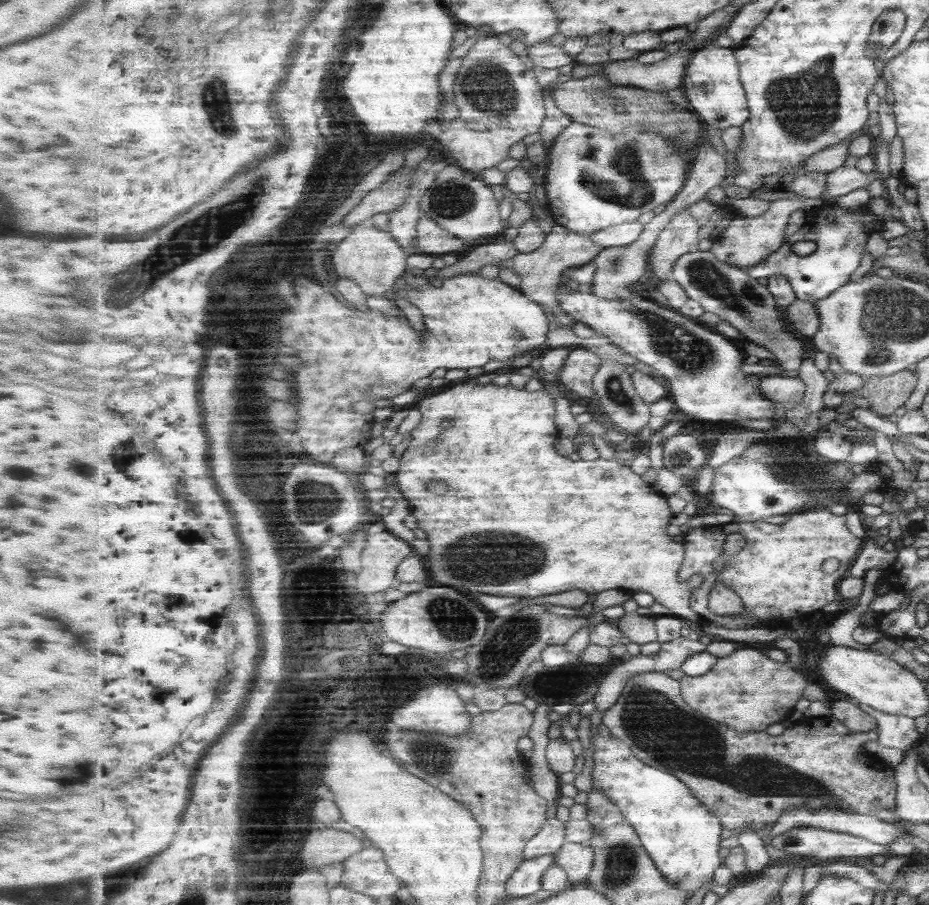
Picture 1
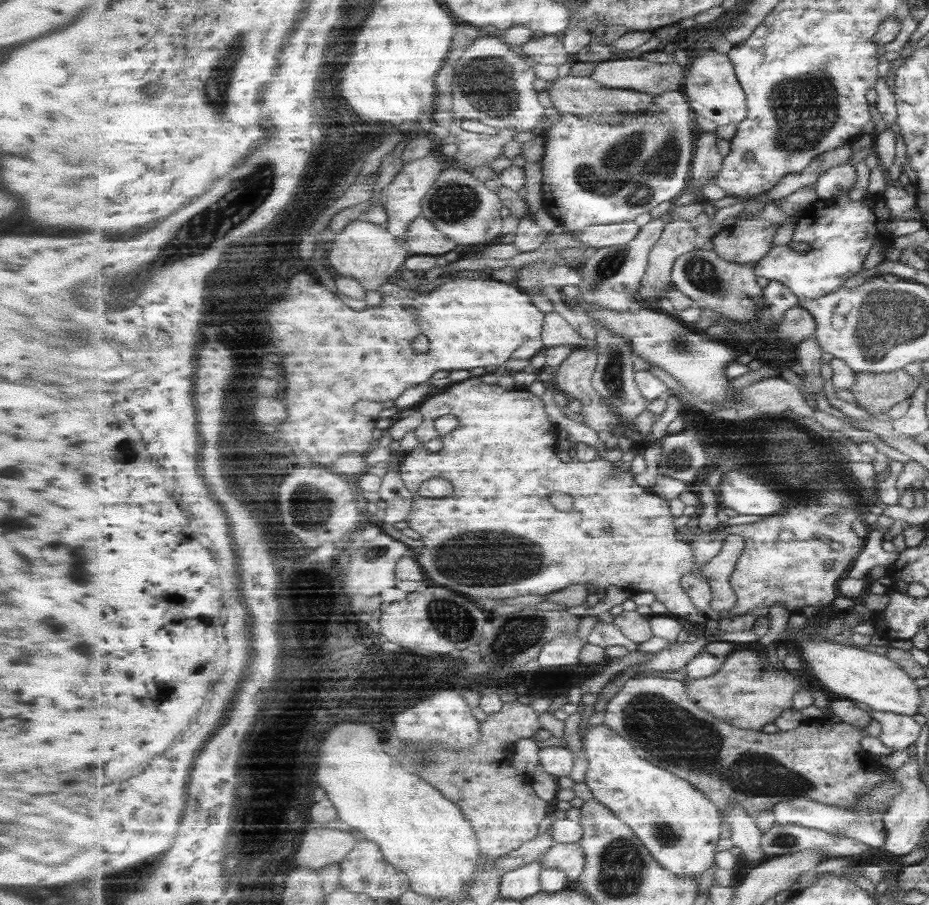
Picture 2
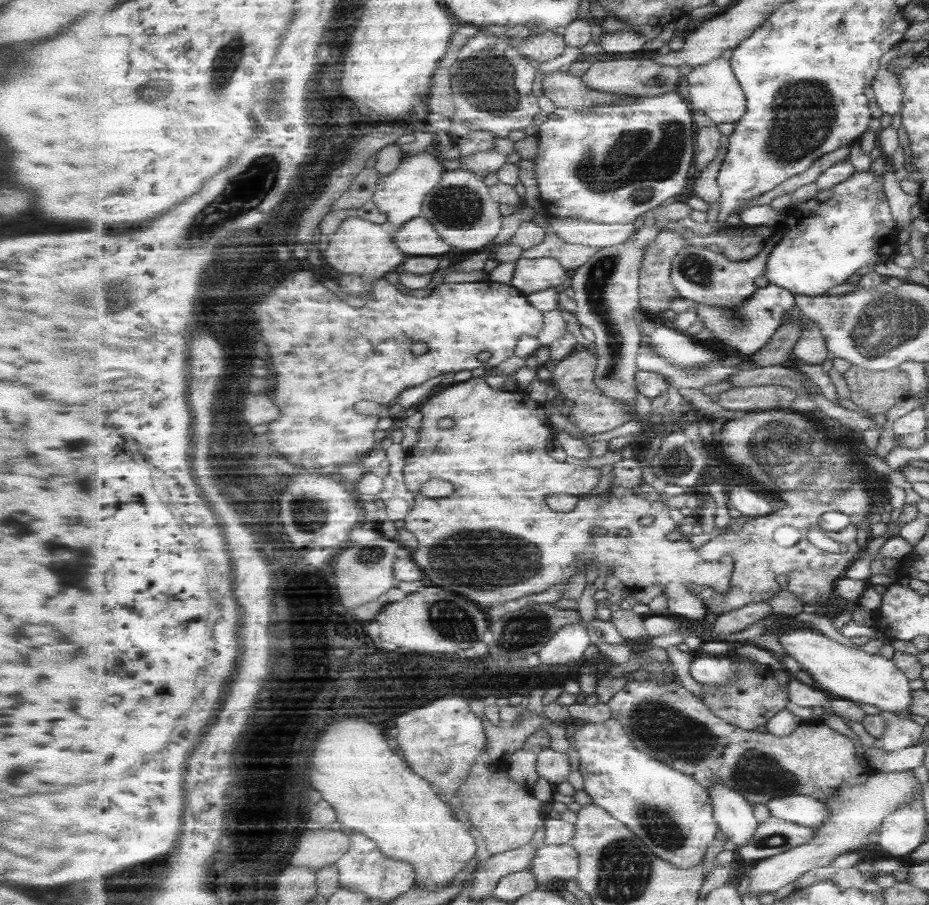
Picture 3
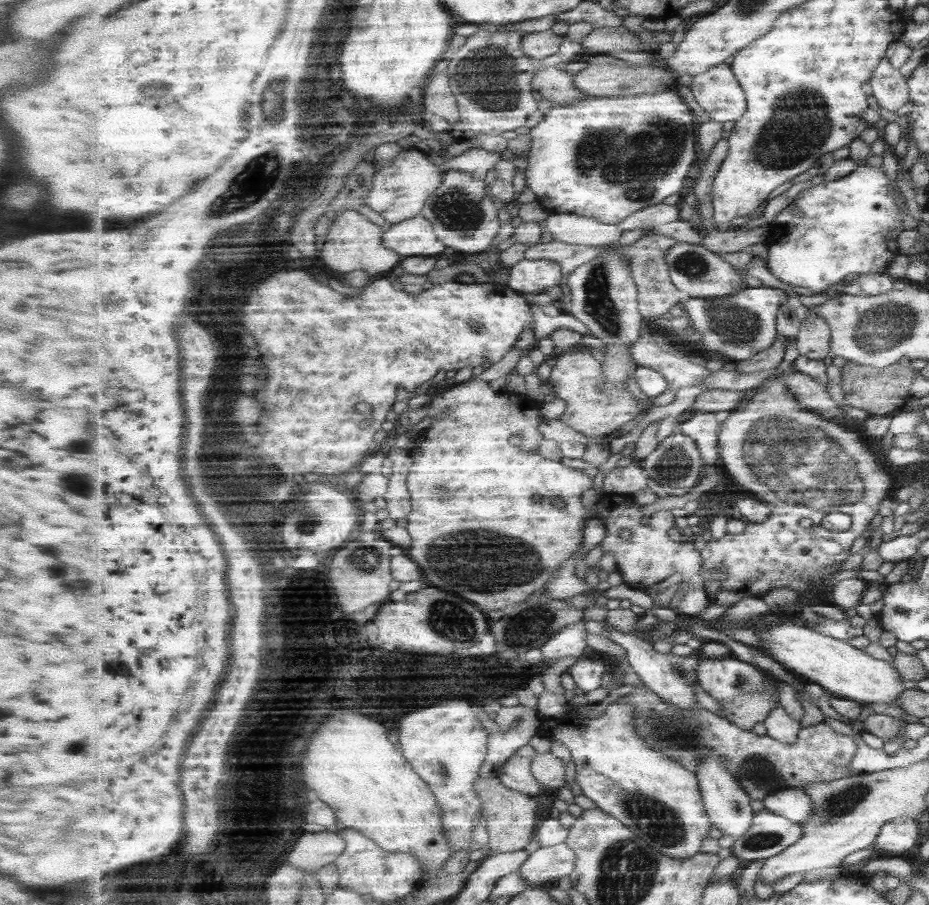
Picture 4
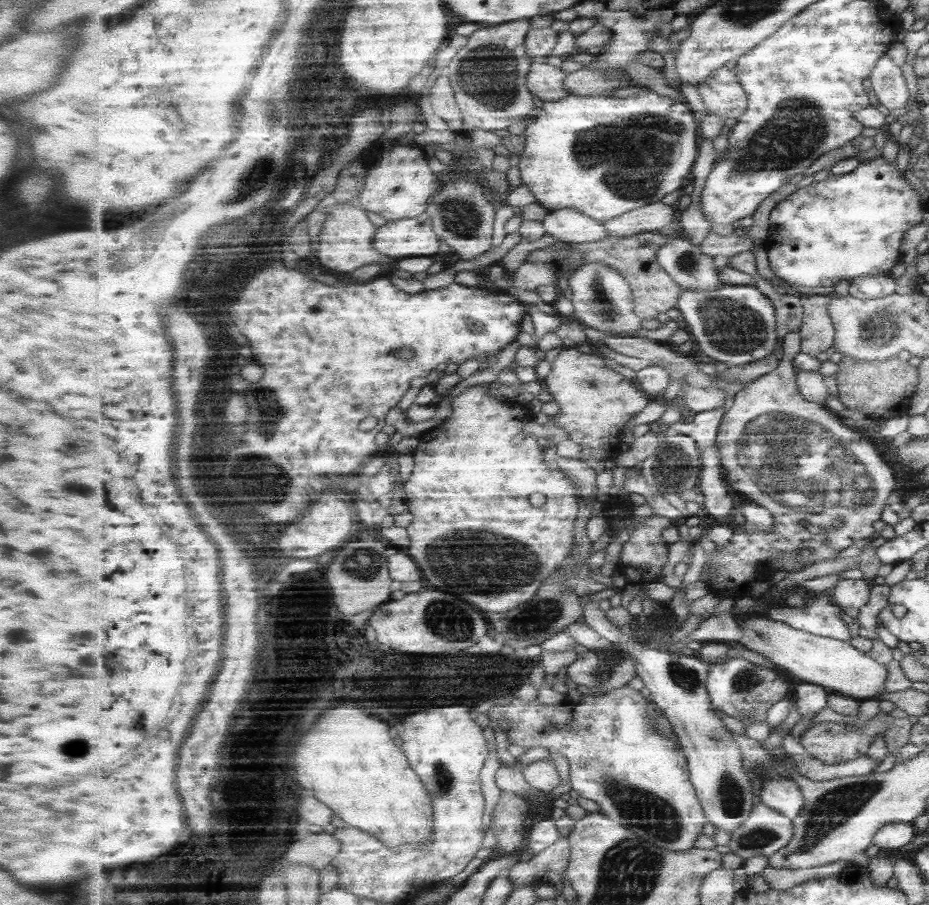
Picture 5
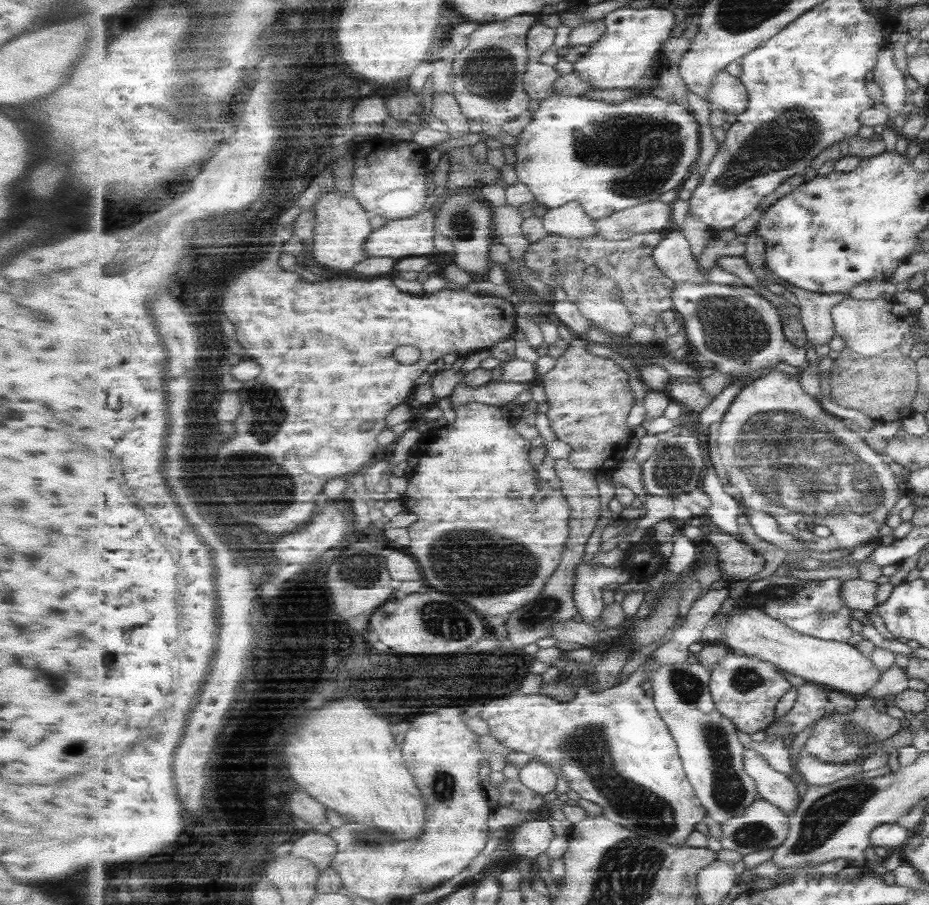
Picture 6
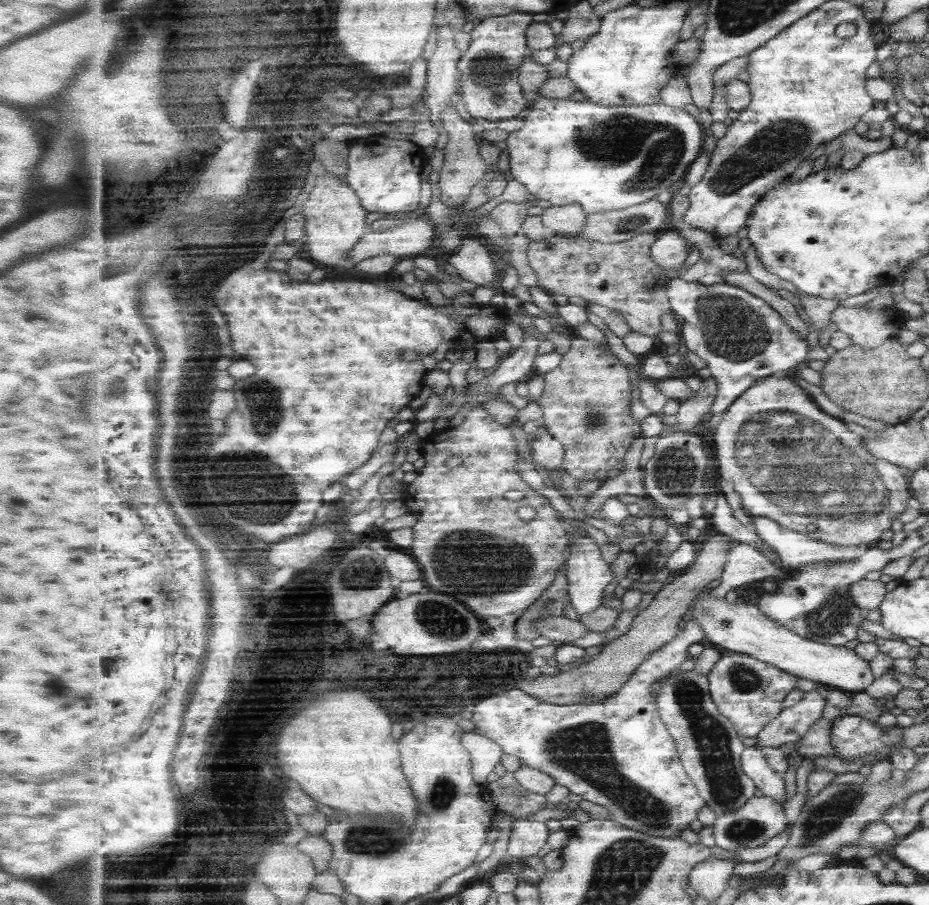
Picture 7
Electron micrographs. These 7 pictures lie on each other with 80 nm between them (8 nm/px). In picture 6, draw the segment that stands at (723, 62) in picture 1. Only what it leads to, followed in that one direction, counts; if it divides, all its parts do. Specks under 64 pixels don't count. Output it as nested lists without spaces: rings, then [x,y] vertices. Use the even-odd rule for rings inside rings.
[[[722,71],[717,74],[717,78],[706,99],[711,104],[718,104],[719,108],[724,108],[727,114],[741,115],[749,104],[749,95],[746,86],[741,83],[740,78],[735,78],[731,74]]]

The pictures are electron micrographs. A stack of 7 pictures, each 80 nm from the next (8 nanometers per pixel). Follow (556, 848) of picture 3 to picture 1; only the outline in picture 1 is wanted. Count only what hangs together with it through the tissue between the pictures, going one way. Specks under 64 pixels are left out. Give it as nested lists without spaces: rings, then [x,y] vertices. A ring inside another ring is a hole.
[[[565,843],[556,854],[556,864],[563,867],[571,884],[585,881],[593,870],[594,848],[585,843]]]

